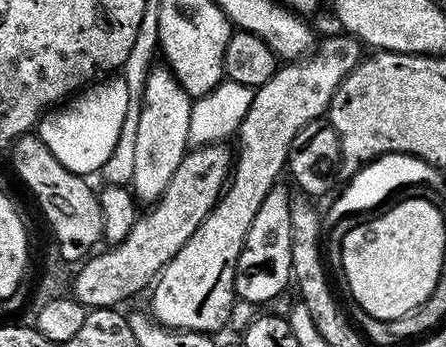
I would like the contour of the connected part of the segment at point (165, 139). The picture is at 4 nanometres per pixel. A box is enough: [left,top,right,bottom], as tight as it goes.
[132,67,192,203]

